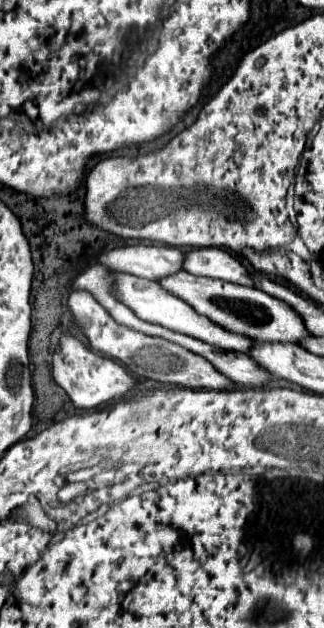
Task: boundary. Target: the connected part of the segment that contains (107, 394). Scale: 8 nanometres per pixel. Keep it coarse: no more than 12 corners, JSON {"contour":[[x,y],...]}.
{"contour":[[67,333],[53,379],[93,409],[135,385],[121,363]]}

